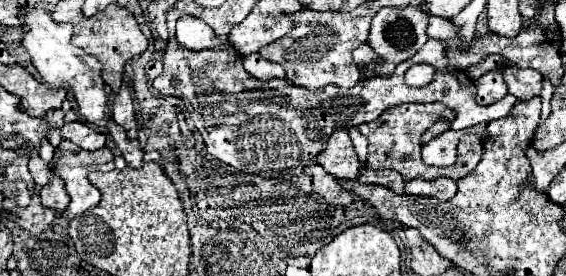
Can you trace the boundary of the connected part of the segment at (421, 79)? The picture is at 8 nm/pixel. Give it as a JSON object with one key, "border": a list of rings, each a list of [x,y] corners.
{"border":[[[415,64],[415,66],[411,66],[411,70],[405,74],[405,82],[407,82],[409,86],[421,88],[421,86],[425,86],[425,84],[431,82],[433,74],[435,74],[435,68],[433,68],[433,66]]]}

